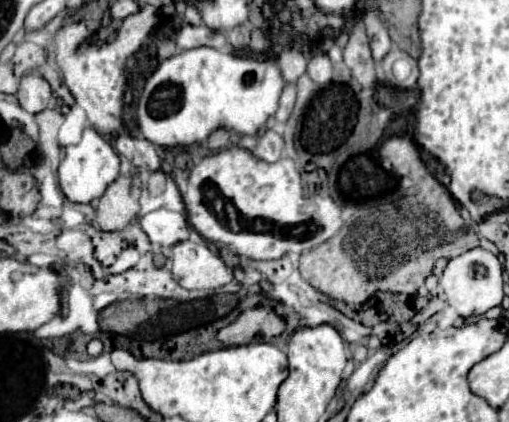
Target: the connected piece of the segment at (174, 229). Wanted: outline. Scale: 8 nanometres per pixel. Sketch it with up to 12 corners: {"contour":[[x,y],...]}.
{"contour":[[165,208],[145,214],[139,224],[163,248],[187,240],[185,214]]}

